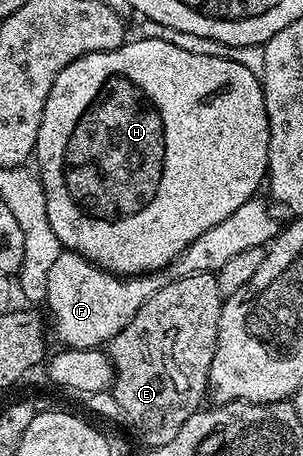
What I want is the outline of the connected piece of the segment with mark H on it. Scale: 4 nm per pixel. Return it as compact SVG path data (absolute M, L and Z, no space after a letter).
M133 38L120 48L86 54L70 62L70 66L66 66L66 70L62 70L62 74L54 78L54 86L50 86L50 98L46 98L42 126L38 130L34 160L35 163L40 163L38 175L46 194L46 214L50 218L50 230L54 230L60 245L67 251L85 256L97 268L127 278L156 274L167 269L200 234L206 234L210 226L218 226L218 222L230 218L230 214L234 214L234 210L238 210L242 202L253 199L268 174L269 146L270 130L261 77L250 74L246 66L238 66L238 62L230 62L226 58L190 54L190 50L181 50L170 42Z

